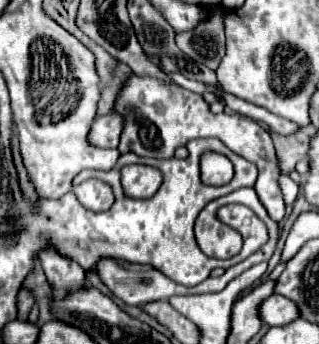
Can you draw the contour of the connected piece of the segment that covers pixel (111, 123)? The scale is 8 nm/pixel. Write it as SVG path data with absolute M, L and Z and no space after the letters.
M106 114L98 120L94 120L92 128L90 128L90 146L98 146L98 148L116 148L118 146L118 138L120 138L120 130L122 130L122 118L114 116L114 114Z

